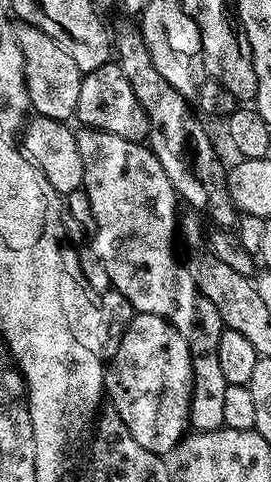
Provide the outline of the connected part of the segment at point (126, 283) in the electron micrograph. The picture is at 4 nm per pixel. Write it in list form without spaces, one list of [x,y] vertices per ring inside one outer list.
[[[84,127],[76,130],[77,142],[79,143],[79,156],[83,159],[83,179],[84,191],[87,199],[91,199],[91,211],[95,211],[95,227],[97,233],[93,236],[91,248],[95,251],[95,255],[99,255],[99,259],[103,262],[103,267],[107,267],[107,279],[110,286],[119,291],[119,295],[123,295],[123,299],[127,299],[127,303],[131,303],[131,307],[138,313],[146,313],[147,315],[159,315],[163,319],[167,319],[175,327],[175,331],[179,331],[179,335],[183,335],[183,339],[187,339],[187,347],[189,353],[193,357],[193,398],[189,404],[189,423],[196,432],[215,431],[223,426],[223,403],[227,399],[227,379],[223,379],[223,370],[219,363],[219,335],[226,328],[221,322],[219,311],[215,311],[215,303],[211,303],[211,299],[207,299],[199,291],[199,287],[195,287],[195,279],[191,279],[188,268],[177,258],[177,253],[173,250],[173,236],[176,238],[179,233],[179,212],[177,213],[177,201],[179,195],[173,190],[171,179],[167,179],[167,171],[163,171],[163,163],[159,163],[157,156],[153,154],[148,144],[139,141],[128,141],[127,139],[119,139],[119,135],[107,135],[98,129],[86,129]]]

